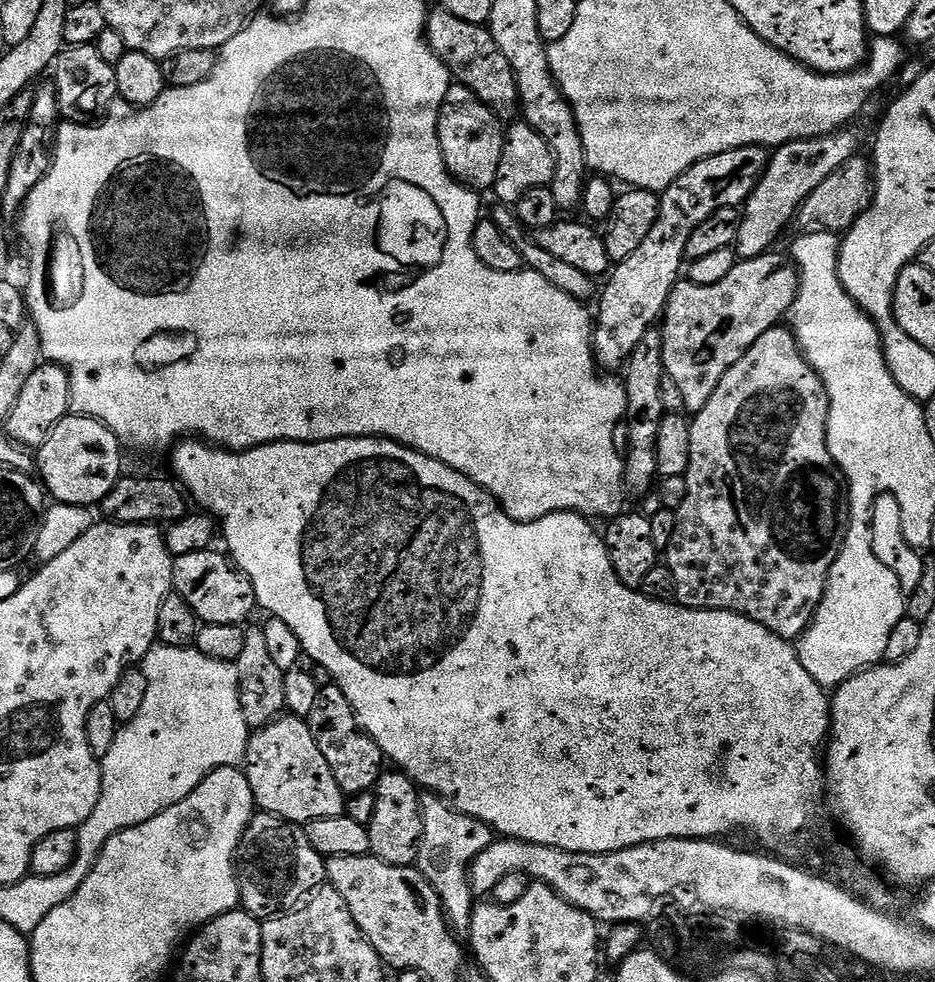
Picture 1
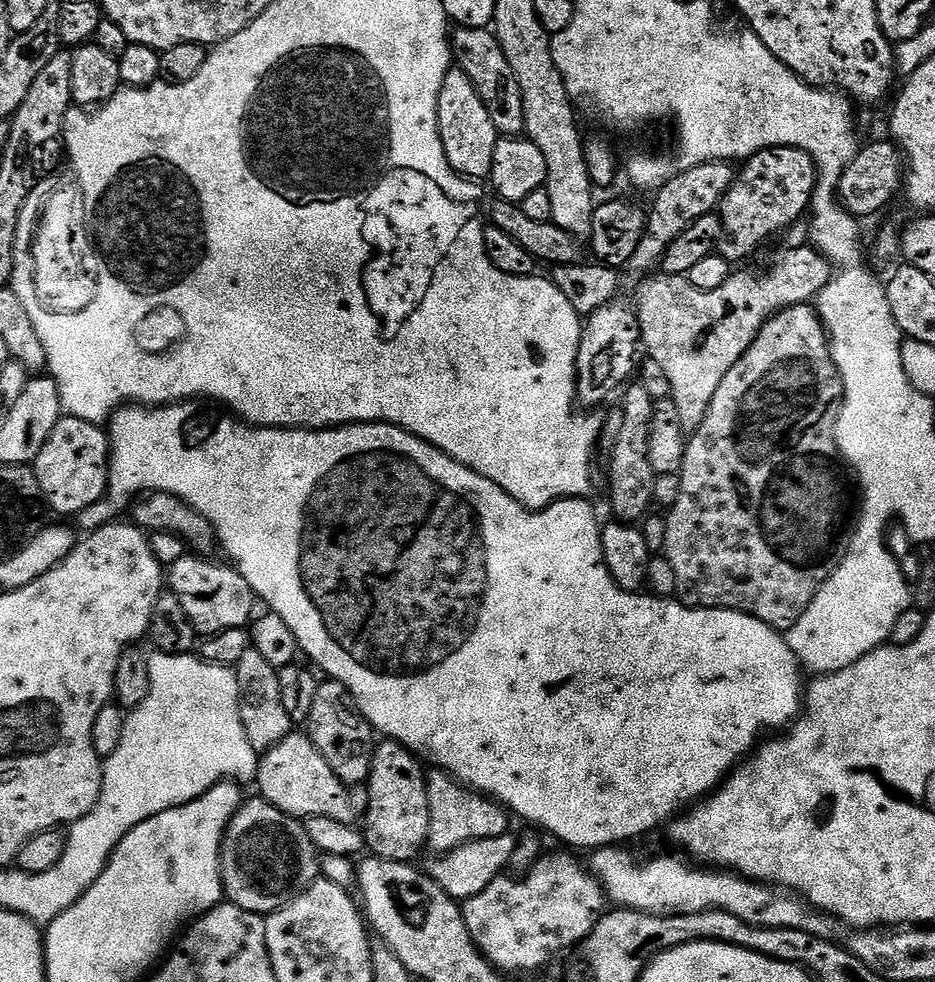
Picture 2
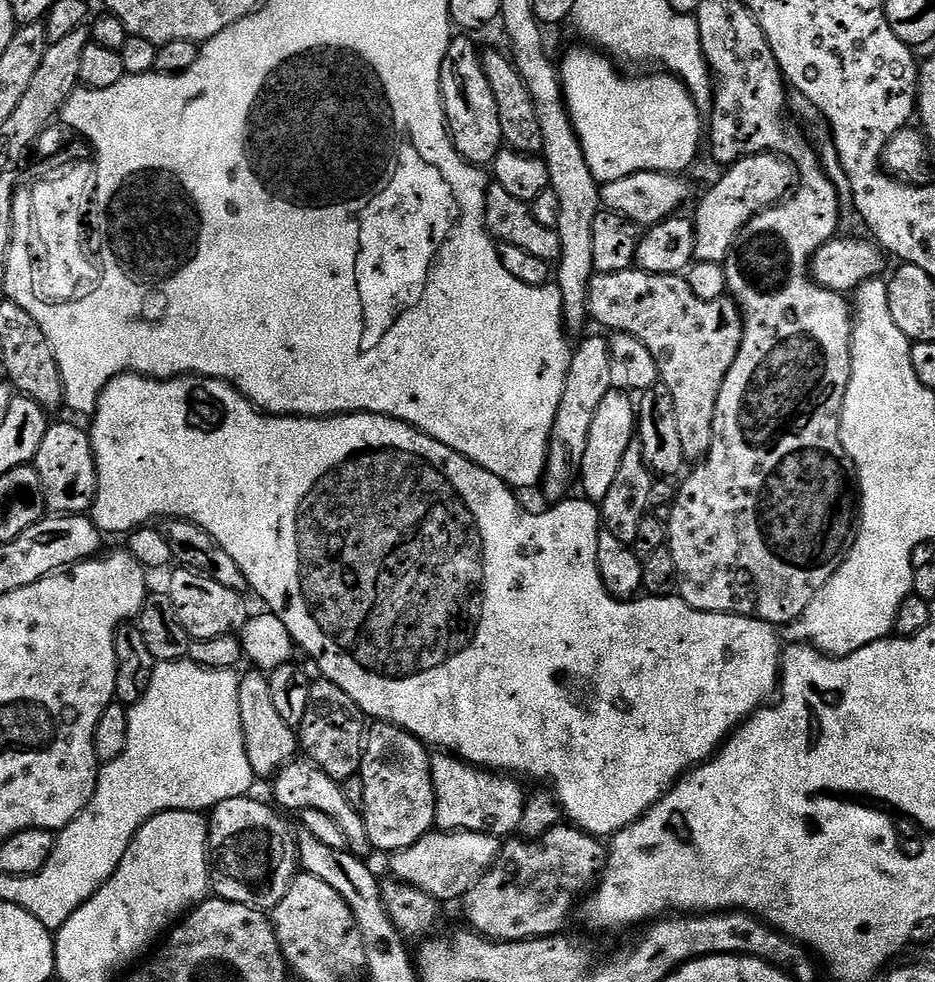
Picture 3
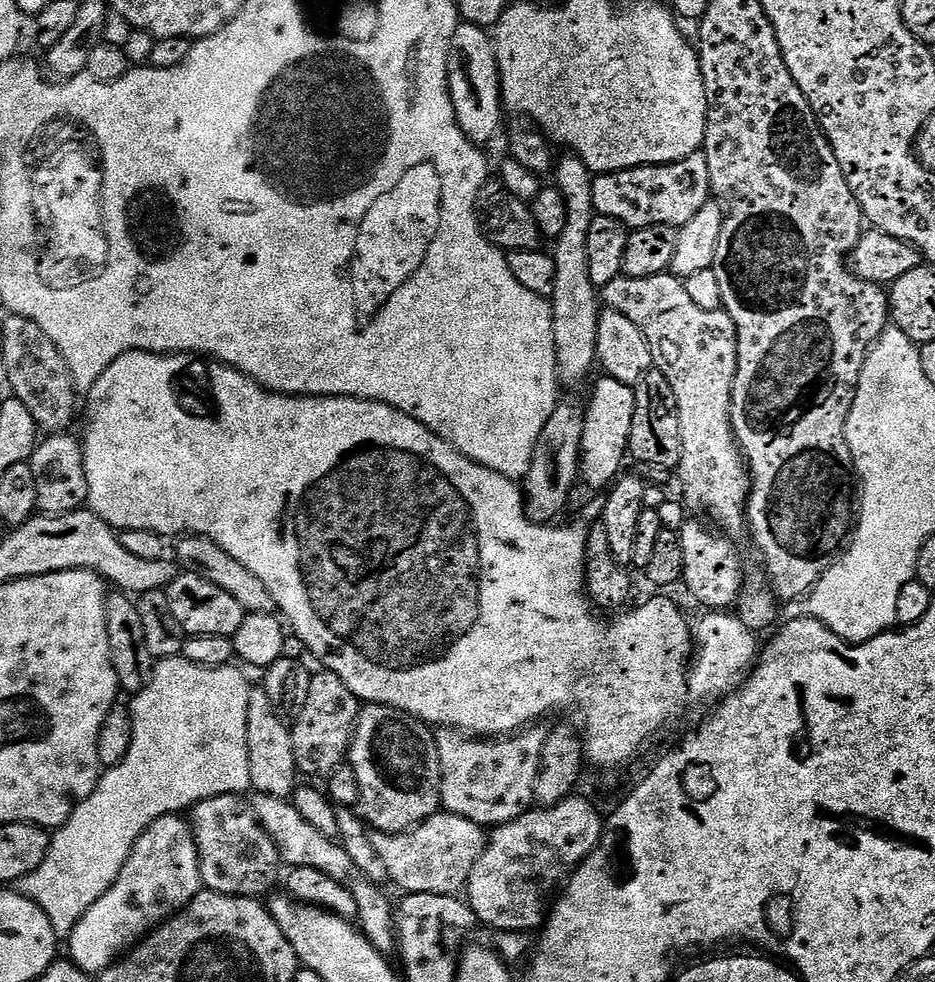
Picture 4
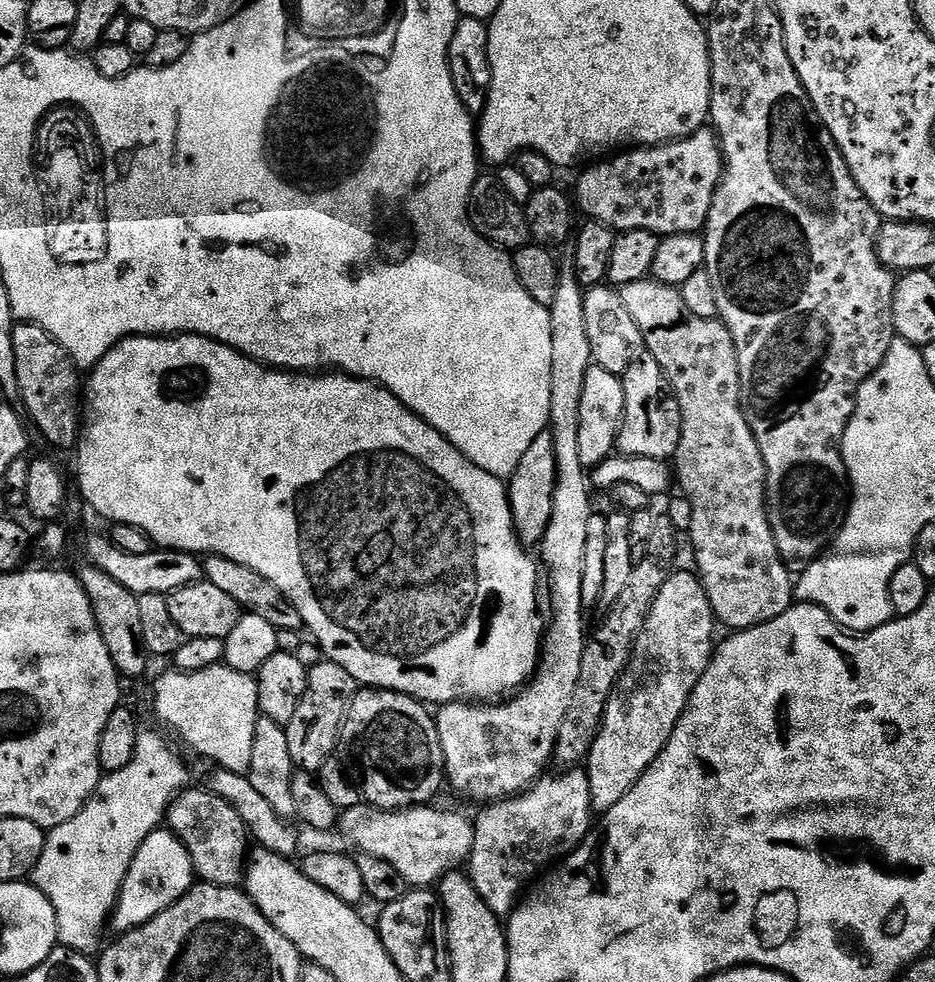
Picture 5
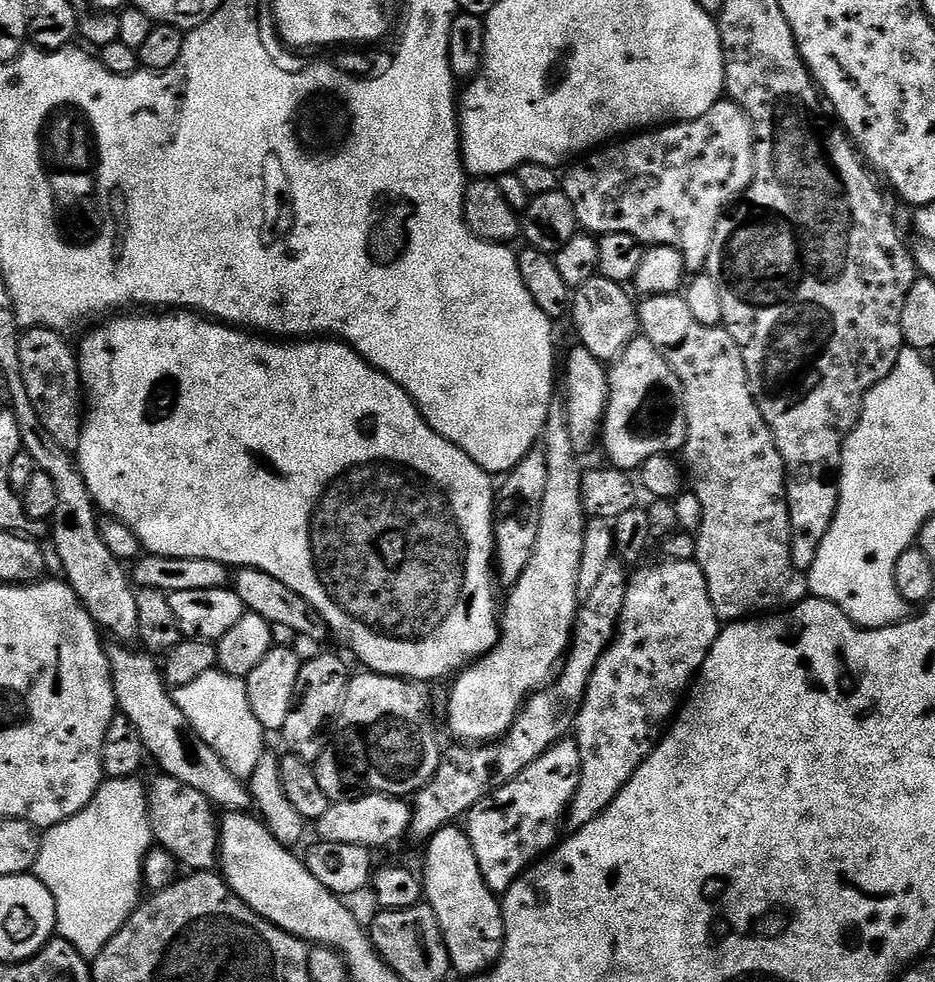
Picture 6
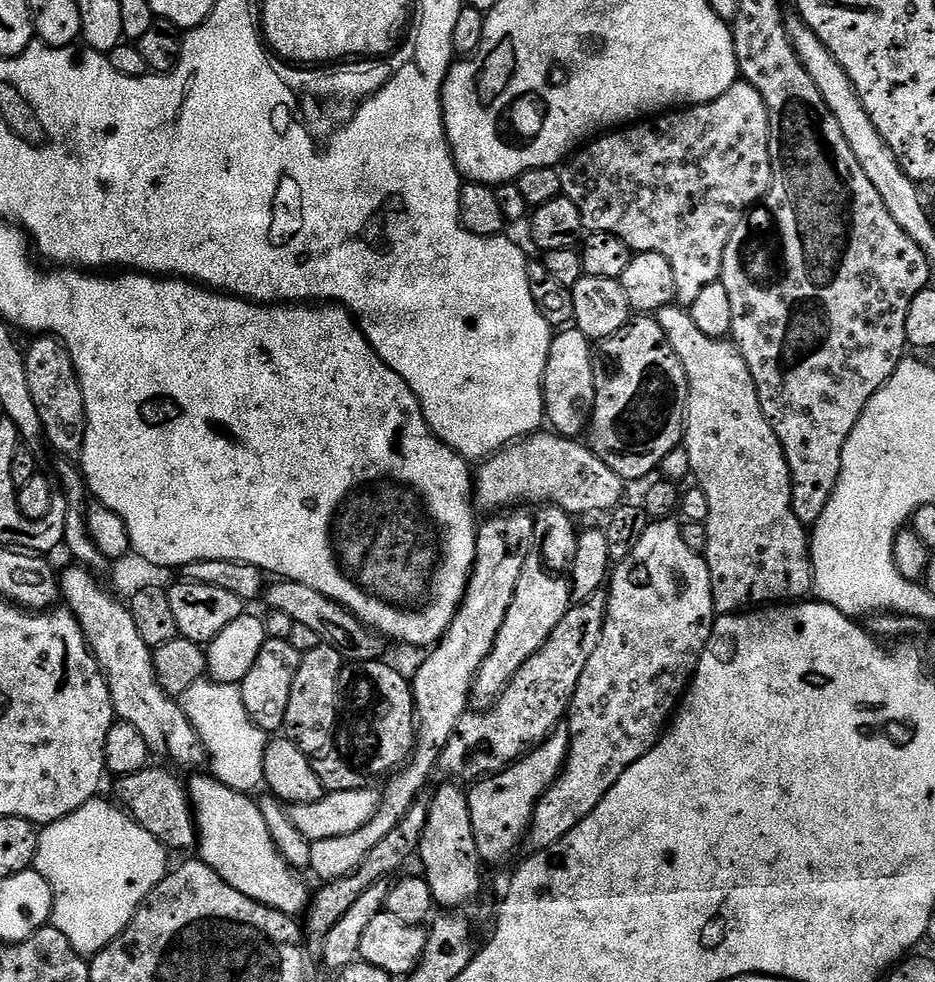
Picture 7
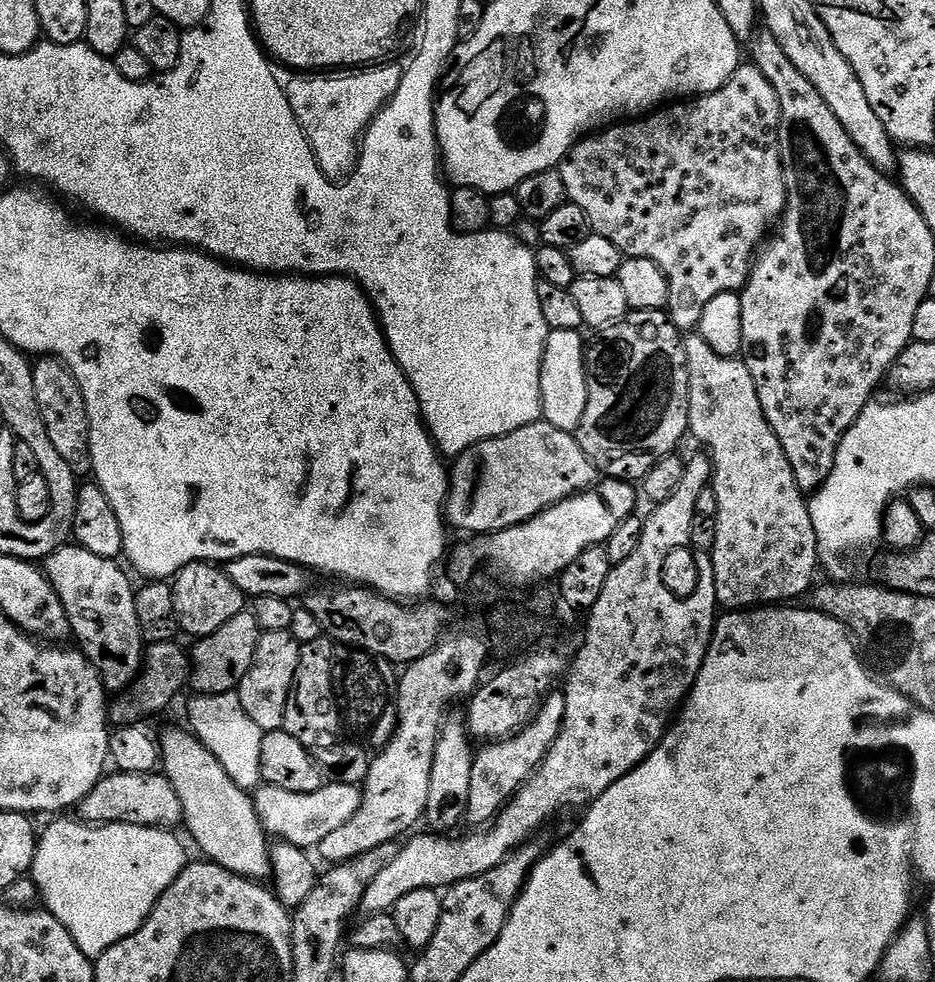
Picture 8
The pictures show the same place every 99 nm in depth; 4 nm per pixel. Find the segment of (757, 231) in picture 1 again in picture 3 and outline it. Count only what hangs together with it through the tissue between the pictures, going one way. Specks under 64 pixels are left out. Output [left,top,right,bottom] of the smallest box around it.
[696,152,794,264]

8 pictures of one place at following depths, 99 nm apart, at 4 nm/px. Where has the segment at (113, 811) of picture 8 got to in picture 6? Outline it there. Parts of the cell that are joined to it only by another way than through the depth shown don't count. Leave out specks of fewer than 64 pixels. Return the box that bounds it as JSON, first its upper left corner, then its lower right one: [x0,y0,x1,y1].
[147,774,220,872]

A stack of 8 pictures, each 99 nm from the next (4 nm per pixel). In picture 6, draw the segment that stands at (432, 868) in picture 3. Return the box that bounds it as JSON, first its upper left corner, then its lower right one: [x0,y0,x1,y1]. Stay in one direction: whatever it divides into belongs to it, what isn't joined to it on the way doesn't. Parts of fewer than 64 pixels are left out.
[315,794,412,850]

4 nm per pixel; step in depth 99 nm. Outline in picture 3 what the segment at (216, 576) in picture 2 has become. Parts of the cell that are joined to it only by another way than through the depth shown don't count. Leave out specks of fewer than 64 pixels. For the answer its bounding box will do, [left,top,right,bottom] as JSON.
[166,567,250,640]

